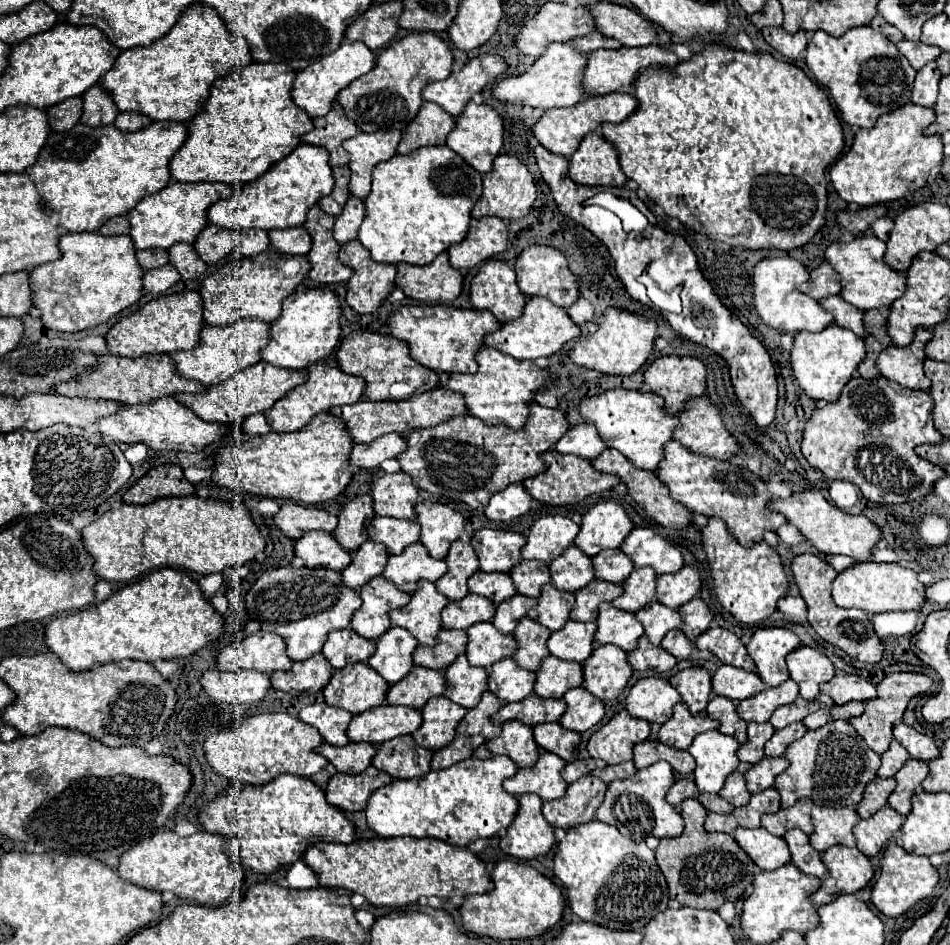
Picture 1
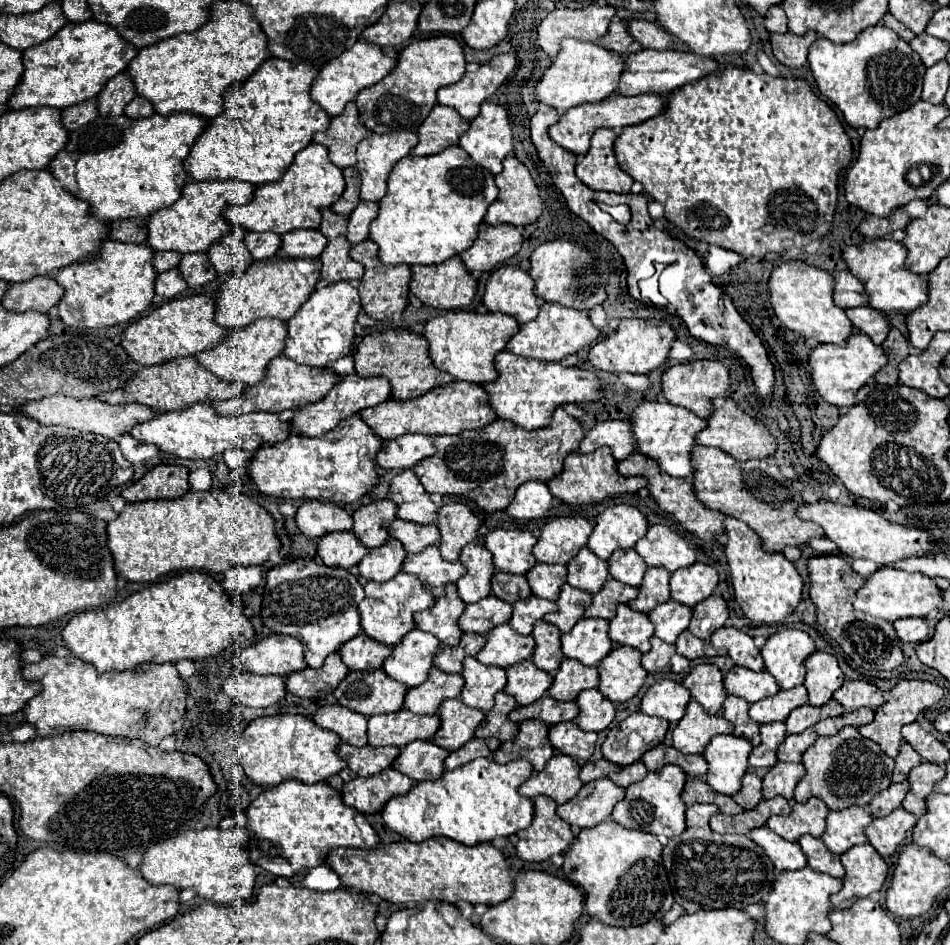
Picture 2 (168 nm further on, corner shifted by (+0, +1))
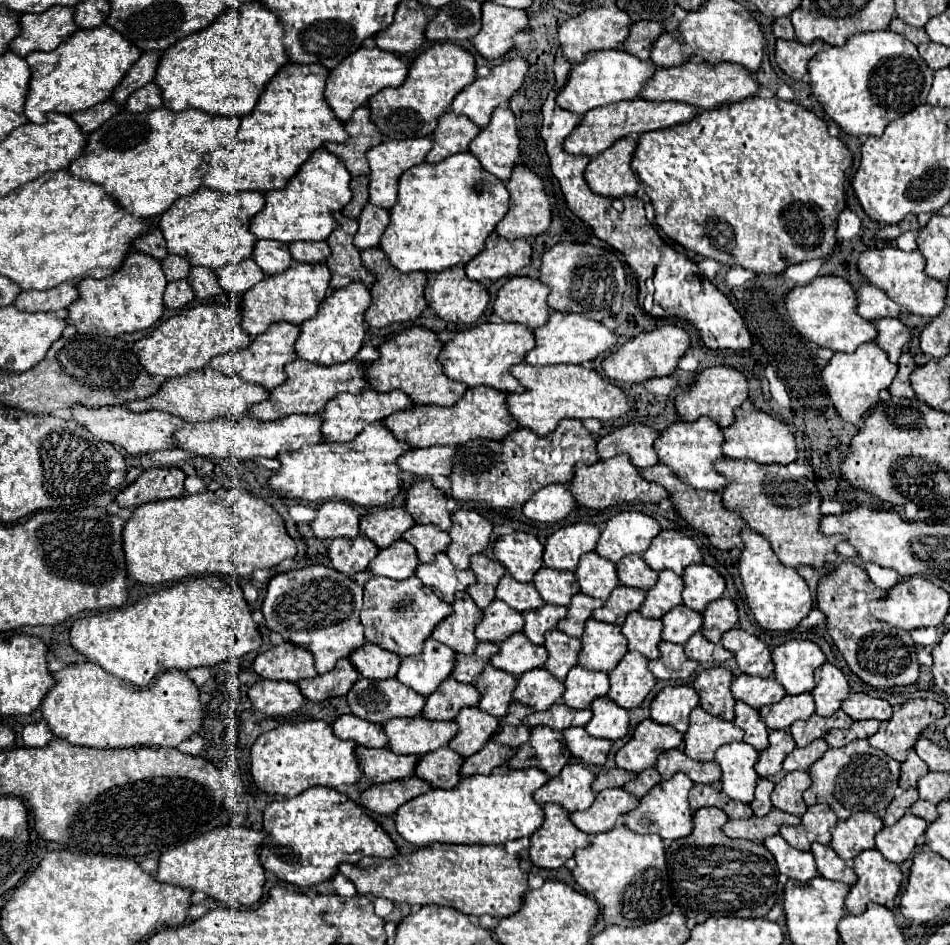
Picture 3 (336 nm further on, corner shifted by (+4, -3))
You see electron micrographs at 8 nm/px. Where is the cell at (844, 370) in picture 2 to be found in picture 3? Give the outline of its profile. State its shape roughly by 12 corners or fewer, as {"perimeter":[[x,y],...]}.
{"perimeter":[[874,342],[834,354],[822,382],[858,424],[898,366]]}

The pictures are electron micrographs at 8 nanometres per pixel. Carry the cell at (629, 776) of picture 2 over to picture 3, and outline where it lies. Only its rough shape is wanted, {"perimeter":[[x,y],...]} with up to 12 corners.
{"perimeter":[[656,768],[636,774],[622,788],[632,796],[644,796],[660,782]]}

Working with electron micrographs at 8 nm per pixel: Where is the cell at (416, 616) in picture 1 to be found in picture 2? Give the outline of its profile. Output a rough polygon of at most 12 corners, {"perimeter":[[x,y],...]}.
{"perimeter":[[456,584],[434,608],[418,612],[420,630],[434,634],[444,646],[462,638],[458,618],[466,604]]}

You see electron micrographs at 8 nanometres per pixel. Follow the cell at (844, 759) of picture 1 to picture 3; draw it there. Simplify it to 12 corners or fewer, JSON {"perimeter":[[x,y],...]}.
{"perimeter":[[868,740],[810,766],[808,806],[882,814],[900,764]]}

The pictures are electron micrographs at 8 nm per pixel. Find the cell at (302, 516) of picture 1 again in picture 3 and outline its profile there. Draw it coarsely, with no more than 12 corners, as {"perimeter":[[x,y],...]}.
{"perimeter":[[342,500],[318,506],[316,538],[356,538],[358,512]]}

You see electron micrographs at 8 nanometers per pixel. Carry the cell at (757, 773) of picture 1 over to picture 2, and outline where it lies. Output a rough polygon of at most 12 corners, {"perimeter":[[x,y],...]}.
{"perimeter":[[778,762],[762,780],[764,798],[794,802],[802,764]]}

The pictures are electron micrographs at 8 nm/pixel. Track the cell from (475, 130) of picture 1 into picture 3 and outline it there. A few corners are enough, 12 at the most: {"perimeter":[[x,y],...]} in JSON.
{"perimeter":[[496,108],[470,142],[486,172],[506,182],[520,154],[514,114]]}

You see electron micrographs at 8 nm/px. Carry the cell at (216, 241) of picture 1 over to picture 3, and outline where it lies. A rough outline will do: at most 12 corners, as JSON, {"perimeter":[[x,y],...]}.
{"perimeter":[[252,258],[218,268],[224,290],[244,294],[264,278]]}

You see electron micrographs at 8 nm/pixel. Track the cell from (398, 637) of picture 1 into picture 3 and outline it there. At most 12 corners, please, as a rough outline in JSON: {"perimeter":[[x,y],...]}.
{"perimeter":[[430,638],[396,678],[428,696],[452,672],[454,650]]}

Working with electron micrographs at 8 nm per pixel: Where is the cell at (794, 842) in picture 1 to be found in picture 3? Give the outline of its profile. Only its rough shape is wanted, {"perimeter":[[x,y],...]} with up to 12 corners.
{"perimeter":[[814,842],[818,874],[854,884],[852,862],[844,862],[830,846]]}

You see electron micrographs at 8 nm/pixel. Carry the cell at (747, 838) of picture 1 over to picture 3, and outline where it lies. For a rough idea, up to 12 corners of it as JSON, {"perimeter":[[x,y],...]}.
{"perimeter":[[780,834],[762,844],[778,870],[798,882],[816,876],[814,856]]}

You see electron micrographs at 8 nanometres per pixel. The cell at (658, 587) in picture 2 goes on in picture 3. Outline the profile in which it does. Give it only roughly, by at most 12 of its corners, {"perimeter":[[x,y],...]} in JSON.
{"perimeter":[[670,570],[658,574],[658,584],[646,590],[638,612],[662,618],[682,602],[682,578]]}

